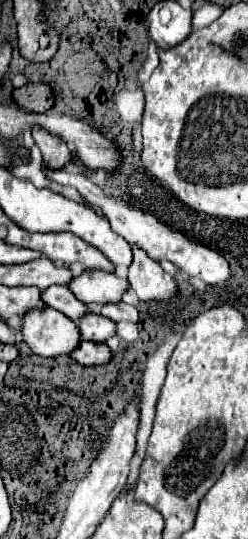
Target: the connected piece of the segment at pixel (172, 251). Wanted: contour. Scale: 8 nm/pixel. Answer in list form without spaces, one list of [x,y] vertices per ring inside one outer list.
[[[46,170],[46,176],[58,184],[64,184],[64,186],[74,186],[86,200],[88,204],[92,206],[98,206],[102,208],[104,216],[110,220],[110,226],[116,234],[120,234],[128,244],[134,244],[138,248],[142,248],[152,260],[156,262],[162,262],[162,260],[168,260],[172,262],[178,270],[186,272],[190,278],[200,278],[202,282],[206,282],[208,286],[224,286],[228,280],[230,280],[230,266],[226,262],[224,256],[220,256],[218,252],[202,246],[202,244],[194,244],[190,242],[186,236],[182,236],[180,232],[176,230],[170,230],[166,224],[162,224],[158,218],[150,216],[150,214],[144,214],[116,198],[110,198],[110,196],[104,196],[102,188],[96,186],[94,182],[90,182],[90,178],[86,178],[84,174],[70,174],[66,170]]]

